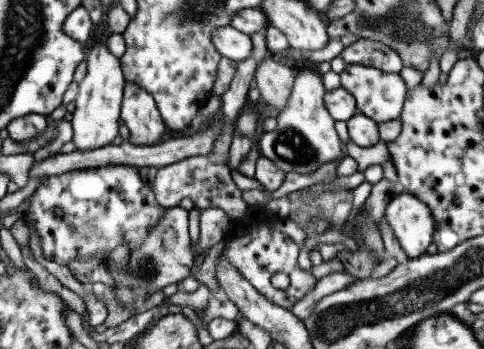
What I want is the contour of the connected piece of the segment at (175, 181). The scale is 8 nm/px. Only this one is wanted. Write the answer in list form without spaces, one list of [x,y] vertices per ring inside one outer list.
[[[206,155],[190,156],[158,168],[151,183],[151,191],[155,196],[156,204],[165,210],[179,207],[182,198],[190,198],[194,208],[200,210],[216,207],[224,211],[230,221],[235,221],[240,220],[248,208],[240,197],[241,190],[230,179],[227,165],[214,164],[206,158]]]

